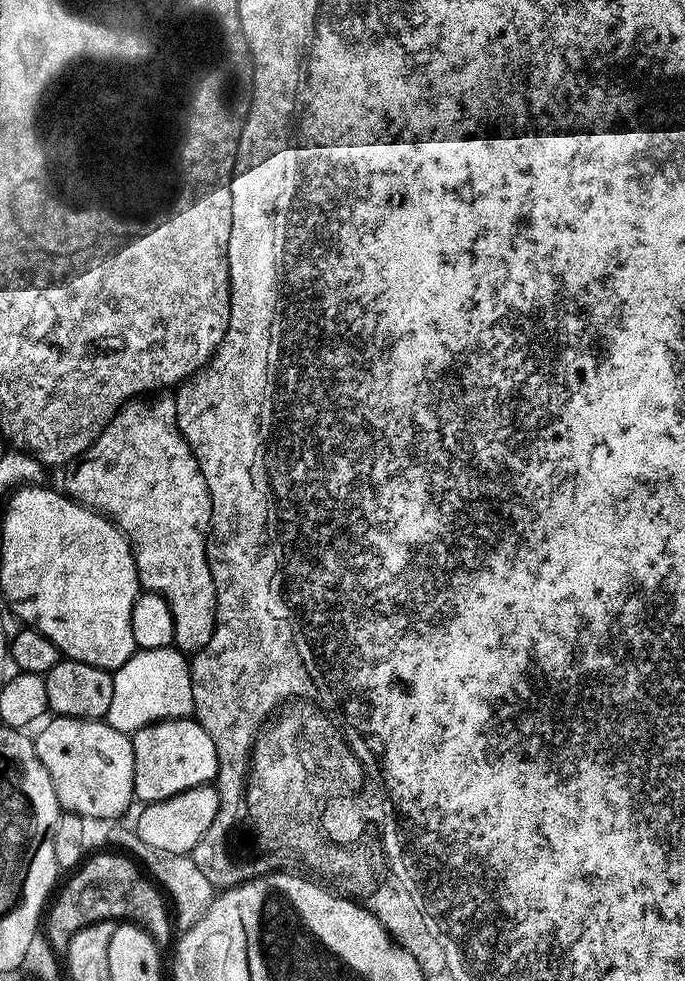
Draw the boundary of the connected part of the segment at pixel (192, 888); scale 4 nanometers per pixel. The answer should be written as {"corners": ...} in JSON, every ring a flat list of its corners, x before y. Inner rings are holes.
{"corners":[[120,826,109,827,112,828,108,832,108,840,112,843,109,845,119,846,127,855,135,858,143,865,147,875,166,893,167,899,174,909,175,927,180,932,190,930,190,926,194,926,204,917,204,911,212,905,214,899,212,884,206,882,202,870,198,870,198,866,194,866,191,855,166,854,166,850,154,850,154,846,142,842,142,838,138,838,129,829,127,832,124,828,116,827],[116,844,121,844,121,846]]}

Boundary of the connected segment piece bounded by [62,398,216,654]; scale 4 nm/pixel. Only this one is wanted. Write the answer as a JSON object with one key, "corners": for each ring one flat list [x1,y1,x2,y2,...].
{"corners":[[175,399,156,400,153,404,140,403,144,402,132,402,121,408,116,417,102,430,100,437,82,455,77,456,71,464,67,465,65,472,68,473,64,476,62,488,77,504,82,504,85,508,100,513,101,516,111,520,124,533,124,536,128,539,128,545,132,547,141,589,146,592,156,592,170,606,172,621,174,622,172,644,180,652,195,654,204,649,206,642,210,642,216,625,216,583,210,574,210,566,208,565,208,526,212,523,212,503,208,493,208,480,202,478,199,459,190,450,186,438,180,433,180,428,176,424]]}

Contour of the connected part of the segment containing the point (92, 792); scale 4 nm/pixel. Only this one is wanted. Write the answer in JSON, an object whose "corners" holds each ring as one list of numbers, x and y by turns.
{"corners":[[57,715,51,719,40,733,35,733,34,743,38,762,42,762,42,766,46,766,46,774,50,774,50,782,61,809,65,813,81,816,88,822,119,821,116,819,134,804,134,750,129,733,114,730,104,720,79,720]]}

